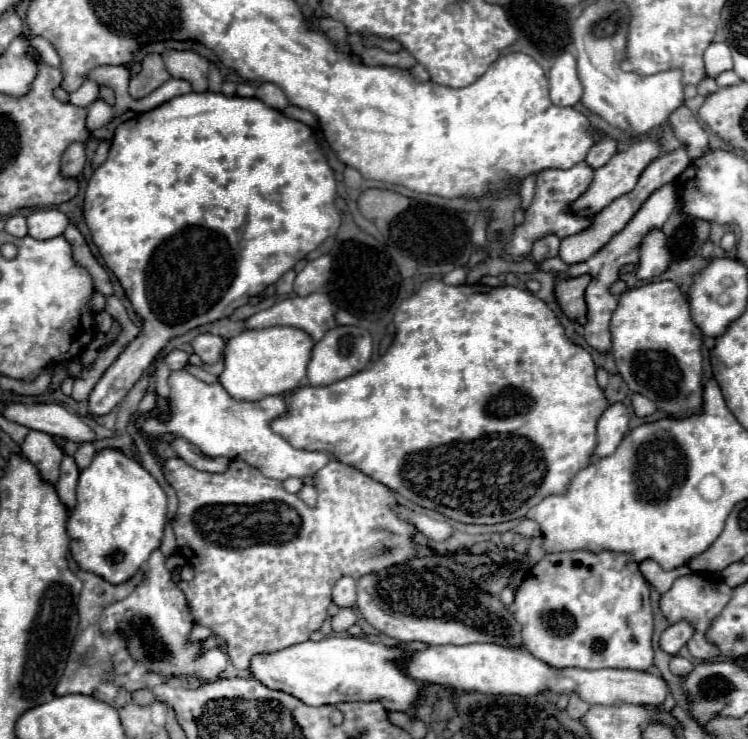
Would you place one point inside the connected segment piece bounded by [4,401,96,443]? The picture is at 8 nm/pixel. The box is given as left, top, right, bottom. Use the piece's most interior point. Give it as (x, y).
(54, 419)

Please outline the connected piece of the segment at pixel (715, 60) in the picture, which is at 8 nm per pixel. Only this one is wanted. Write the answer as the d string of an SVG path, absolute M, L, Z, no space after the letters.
M710 43L708 49L704 51L704 63L706 63L706 73L710 77L718 77L722 71L732 69L732 55L726 43Z

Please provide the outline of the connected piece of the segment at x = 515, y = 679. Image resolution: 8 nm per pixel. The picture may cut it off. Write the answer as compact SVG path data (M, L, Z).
M468 643L468 645L438 645L428 647L424 651L410 651L412 657L406 661L406 673L420 681L420 683L436 683L436 685L456 685L462 691L476 691L486 695L518 695L518 697L530 697L530 695L542 695L542 693L576 693L582 701L590 705L618 705L618 703L630 703L630 705L662 705L668 695L668 685L662 677L642 673L642 671L630 671L630 669L598 669L598 671L586 671L586 669L554 669L548 663L542 663L534 655L530 655L524 647L506 647L498 643Z

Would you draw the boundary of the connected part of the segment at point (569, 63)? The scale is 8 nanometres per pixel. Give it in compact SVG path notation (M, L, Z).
M570 53L556 57L556 63L548 75L550 81L550 99L554 105L576 105L582 97L582 83L576 73L576 59Z

